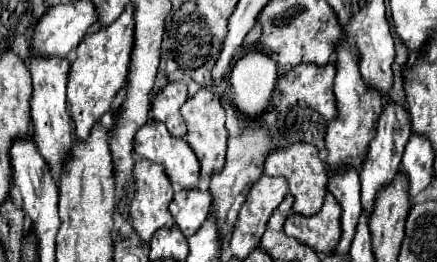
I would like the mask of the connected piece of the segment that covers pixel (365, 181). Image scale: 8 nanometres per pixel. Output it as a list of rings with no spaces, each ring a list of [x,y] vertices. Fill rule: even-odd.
[[[389,102],[381,112],[381,118],[377,122],[377,134],[369,146],[369,154],[367,154],[361,170],[359,170],[361,202],[363,202],[363,210],[367,212],[367,216],[371,216],[371,210],[375,208],[375,200],[377,200],[379,192],[385,190],[393,182],[393,178],[399,174],[401,156],[403,156],[403,150],[405,150],[409,136],[411,136],[411,122],[409,122],[407,110]]]

